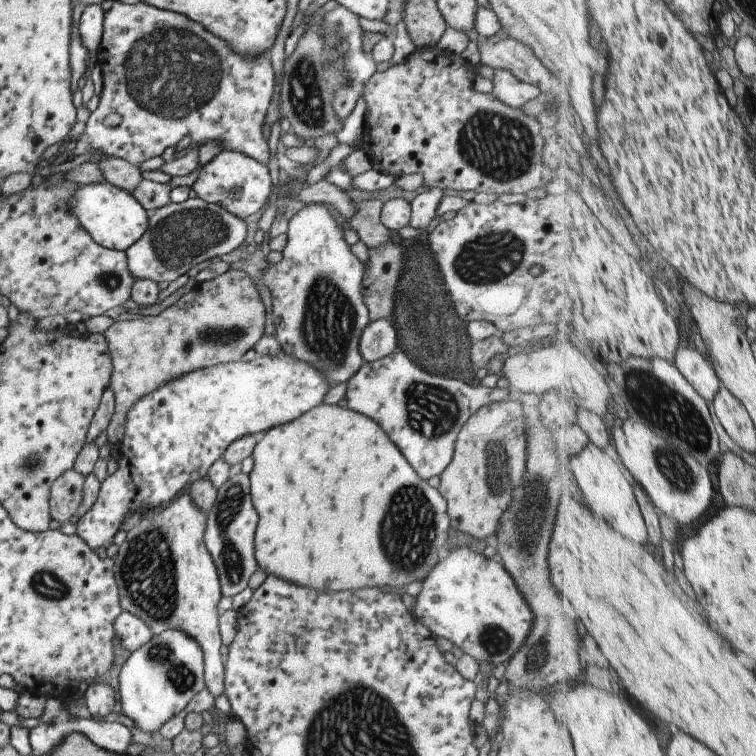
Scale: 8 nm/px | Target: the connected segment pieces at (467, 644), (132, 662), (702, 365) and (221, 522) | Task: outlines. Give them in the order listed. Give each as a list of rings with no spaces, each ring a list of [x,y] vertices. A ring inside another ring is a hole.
[[[449,545],[446,560],[438,561],[436,566],[423,580],[422,593],[416,599],[412,613],[418,621],[427,626],[437,638],[442,636],[461,648],[464,653],[477,661],[485,661],[490,667],[508,664],[509,660],[520,650],[533,627],[535,614],[516,586],[514,579],[504,566],[491,559],[491,551],[477,554],[470,548]]]
[[[168,629],[135,650],[122,666],[118,678],[122,714],[128,716],[136,728],[152,736],[174,715],[180,714],[205,687],[203,652],[192,637],[178,629]]]
[[[685,342],[678,351],[676,363],[708,402],[716,400],[722,388],[721,378],[716,372],[717,368],[706,360],[702,352],[690,342]]]
[[[239,473],[229,476],[217,490],[216,502],[206,514],[207,523],[203,541],[208,546],[208,552],[216,565],[223,596],[232,598],[249,586],[250,577],[259,568],[255,559],[254,540],[259,516],[251,501],[249,475]]]

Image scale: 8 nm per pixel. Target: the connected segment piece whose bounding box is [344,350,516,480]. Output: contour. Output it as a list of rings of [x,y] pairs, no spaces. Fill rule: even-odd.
[[[394,353],[371,363],[364,362],[350,378],[345,393],[347,408],[376,420],[404,452],[404,458],[424,480],[441,476],[452,462],[455,440],[470,415],[488,403],[514,398],[510,388],[472,387],[462,381],[438,378],[422,370],[406,353]]]

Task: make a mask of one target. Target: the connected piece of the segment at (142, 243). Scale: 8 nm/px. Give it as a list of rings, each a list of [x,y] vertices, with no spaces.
[[[200,197],[189,198],[183,203],[170,202],[149,218],[146,232],[125,250],[127,269],[134,280],[172,282],[196,264],[238,248],[245,238],[245,222],[219,204]]]

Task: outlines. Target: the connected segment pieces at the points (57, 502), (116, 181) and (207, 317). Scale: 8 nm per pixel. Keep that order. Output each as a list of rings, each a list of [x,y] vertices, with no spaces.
[[[73,468],[63,472],[52,483],[49,492],[49,511],[51,518],[68,523],[79,509],[83,497],[85,478]]]
[[[100,155],[97,165],[108,183],[131,193],[143,179],[137,166],[118,157]]]
[[[230,268],[211,280],[196,284],[190,292],[156,316],[145,315],[144,318],[130,321],[114,321],[103,333],[112,363],[109,387],[115,398],[115,409],[106,429],[107,440],[114,444],[121,442],[127,412],[140,397],[180,375],[217,364],[240,361],[244,353],[253,348],[264,334],[265,306],[259,290],[247,272]]]

